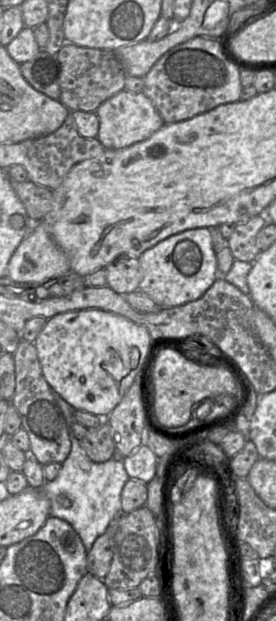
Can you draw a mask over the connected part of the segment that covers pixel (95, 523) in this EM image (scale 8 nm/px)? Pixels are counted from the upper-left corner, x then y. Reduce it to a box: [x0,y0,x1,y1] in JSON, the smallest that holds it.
[41,388,129,552]

